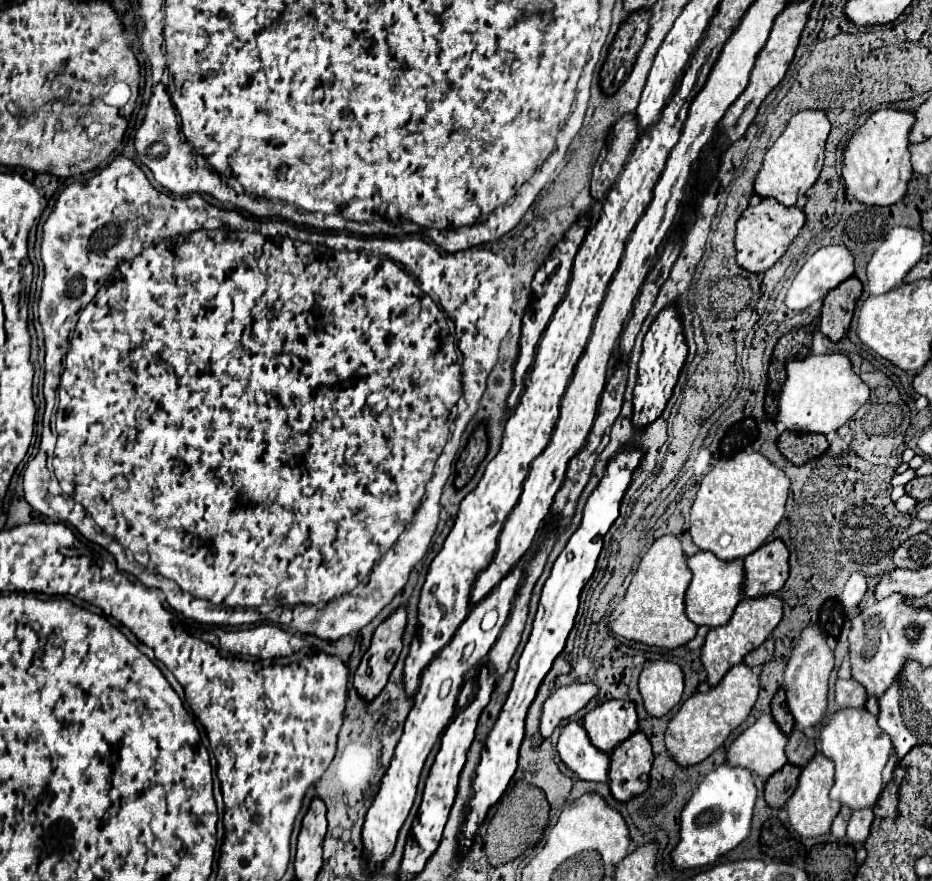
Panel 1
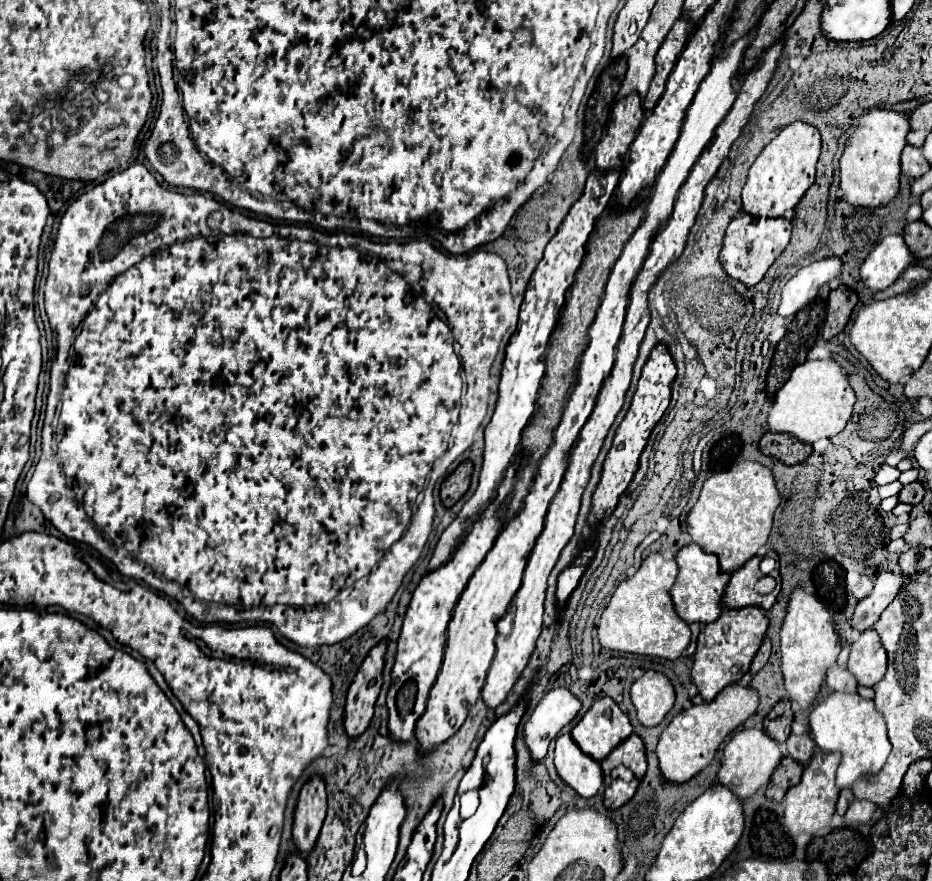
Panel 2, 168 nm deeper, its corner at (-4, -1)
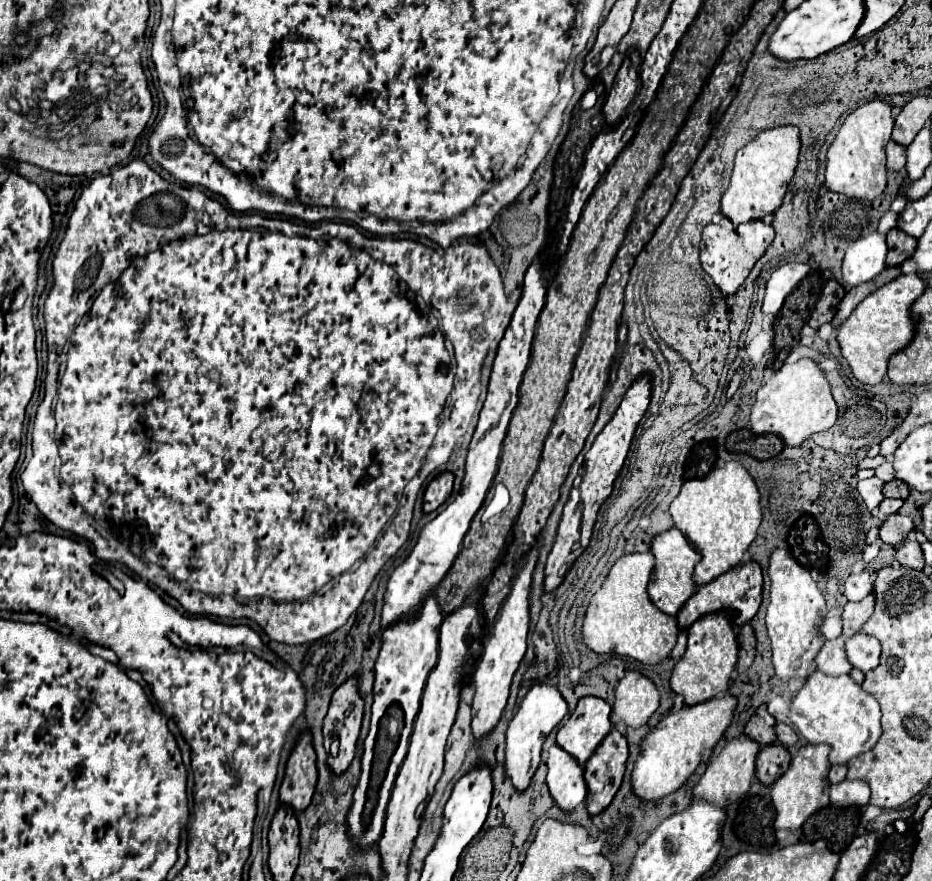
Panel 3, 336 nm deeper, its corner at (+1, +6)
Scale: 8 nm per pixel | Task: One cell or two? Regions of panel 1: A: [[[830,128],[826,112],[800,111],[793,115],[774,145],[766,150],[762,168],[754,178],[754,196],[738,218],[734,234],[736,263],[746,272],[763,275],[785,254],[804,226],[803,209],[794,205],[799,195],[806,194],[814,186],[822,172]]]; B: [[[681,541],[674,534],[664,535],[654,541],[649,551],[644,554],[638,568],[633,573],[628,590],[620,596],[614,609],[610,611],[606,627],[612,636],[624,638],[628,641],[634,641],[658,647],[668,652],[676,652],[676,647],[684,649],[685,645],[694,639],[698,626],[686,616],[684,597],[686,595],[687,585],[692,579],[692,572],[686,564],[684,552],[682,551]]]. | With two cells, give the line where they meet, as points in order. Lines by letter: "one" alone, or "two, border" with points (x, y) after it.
A: two, border (754, 195), (761, 198), (772, 197), (785, 206), (793, 206)
B: one

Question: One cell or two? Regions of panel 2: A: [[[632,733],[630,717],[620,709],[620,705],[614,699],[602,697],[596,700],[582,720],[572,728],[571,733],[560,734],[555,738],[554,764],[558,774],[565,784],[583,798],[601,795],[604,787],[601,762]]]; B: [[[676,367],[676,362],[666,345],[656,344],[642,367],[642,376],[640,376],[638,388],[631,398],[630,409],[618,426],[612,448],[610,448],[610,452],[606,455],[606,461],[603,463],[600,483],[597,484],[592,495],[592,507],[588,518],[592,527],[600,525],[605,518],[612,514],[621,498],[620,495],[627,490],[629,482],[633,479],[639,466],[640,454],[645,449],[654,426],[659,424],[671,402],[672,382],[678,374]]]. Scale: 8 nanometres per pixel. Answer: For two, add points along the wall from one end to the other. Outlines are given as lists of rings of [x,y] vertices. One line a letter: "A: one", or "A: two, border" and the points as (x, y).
A: two, border (571, 733), (571, 737), (579, 747), (600, 762)
B: one

